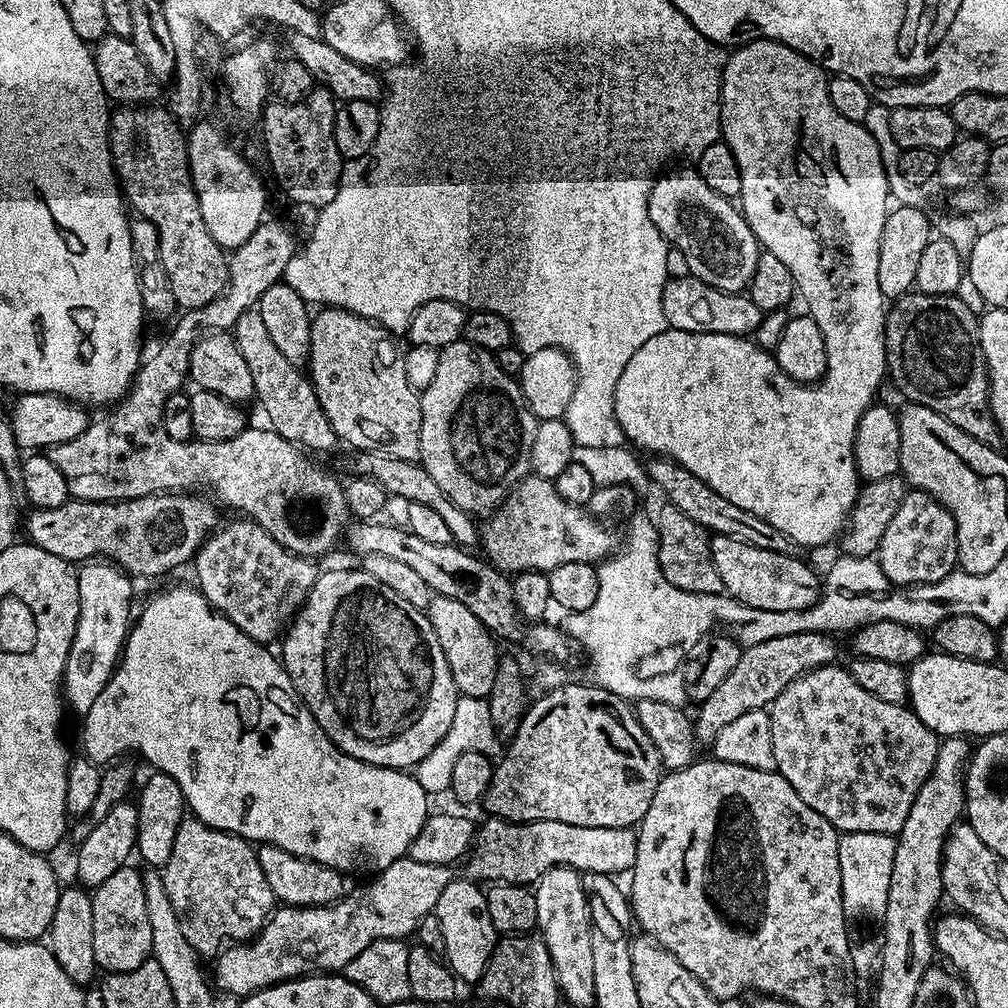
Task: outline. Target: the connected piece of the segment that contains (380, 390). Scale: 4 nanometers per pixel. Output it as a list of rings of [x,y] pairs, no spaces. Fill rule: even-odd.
[[[324,306],[319,309],[320,313],[312,316],[312,329],[310,330],[310,354],[306,365],[307,375],[312,382],[312,389],[316,392],[318,402],[322,406],[322,410],[326,414],[326,418],[330,422],[330,426],[337,434],[341,441],[344,440],[352,447],[352,450],[361,452],[381,452],[387,456],[394,458],[402,458],[403,460],[419,461],[420,459],[420,397],[415,388],[410,386],[410,382],[406,382],[406,366],[401,349],[396,349],[393,337],[385,328],[375,324],[373,320],[362,318],[358,314],[348,312],[344,308],[334,308]]]

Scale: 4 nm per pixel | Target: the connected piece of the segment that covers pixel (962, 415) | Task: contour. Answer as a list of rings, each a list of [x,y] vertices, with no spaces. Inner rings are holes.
[[[913,290],[891,301],[884,321],[884,349],[888,355],[886,369],[890,380],[905,397],[905,401],[921,404],[946,418],[958,430],[966,430],[978,442],[1000,450],[1006,444],[1000,428],[992,416],[988,401],[988,370],[979,359],[972,360],[978,352],[978,316],[960,301],[959,296],[931,296]]]

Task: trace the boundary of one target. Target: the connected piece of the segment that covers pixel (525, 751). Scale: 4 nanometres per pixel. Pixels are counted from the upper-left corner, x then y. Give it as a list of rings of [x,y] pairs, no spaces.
[[[565,682],[559,686],[549,687],[545,696],[540,696],[536,701],[527,705],[524,716],[521,718],[517,732],[511,737],[508,749],[504,752],[504,757],[492,770],[492,781],[486,790],[482,804],[488,807],[493,817],[501,820],[513,820],[516,824],[525,824],[535,820],[553,820],[554,822],[570,822],[570,826],[598,826],[599,828],[631,828],[639,825],[641,818],[650,810],[650,802],[654,798],[654,790],[658,790],[658,782],[662,775],[662,765],[660,755],[650,742],[650,734],[642,730],[642,722],[638,722],[636,709],[629,701],[623,700],[618,694],[610,690],[597,686],[595,683],[571,684]]]

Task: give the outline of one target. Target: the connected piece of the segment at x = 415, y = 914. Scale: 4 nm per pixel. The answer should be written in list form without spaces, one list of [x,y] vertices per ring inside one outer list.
[[[407,858],[403,860],[395,860],[390,866],[386,866],[386,870],[375,873],[371,877],[372,880],[369,884],[364,884],[361,888],[356,888],[349,891],[338,902],[333,904],[327,904],[326,906],[318,906],[317,908],[290,908],[287,906],[280,906],[273,911],[272,915],[268,917],[267,922],[264,924],[264,929],[257,934],[253,939],[247,942],[236,942],[231,946],[225,947],[223,951],[215,957],[214,963],[216,963],[216,982],[214,980],[215,987],[217,989],[225,988],[230,995],[236,996],[235,998],[243,998],[245,996],[252,995],[253,992],[258,992],[262,988],[269,988],[275,984],[281,984],[283,980],[297,980],[299,976],[314,976],[317,974],[336,974],[339,973],[347,964],[354,958],[358,957],[358,954],[362,953],[371,943],[378,939],[396,939],[404,940],[408,938],[408,935],[415,933],[419,929],[420,923],[430,915],[433,915],[436,910],[436,903],[438,897],[442,895],[442,890],[446,890],[446,886],[451,880],[454,879],[453,869],[447,864],[431,864],[430,862],[414,862]]]

